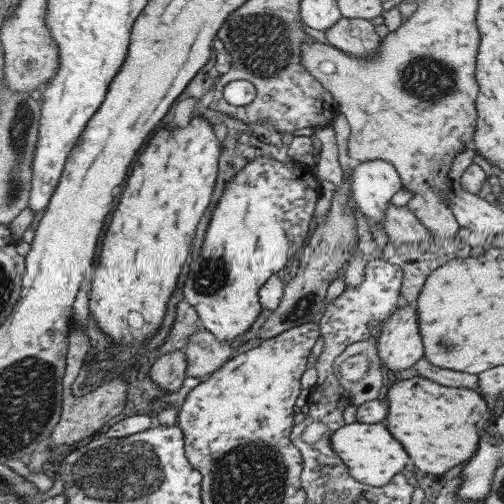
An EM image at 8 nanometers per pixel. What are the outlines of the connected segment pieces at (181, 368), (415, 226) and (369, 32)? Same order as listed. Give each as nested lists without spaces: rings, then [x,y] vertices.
[[[183,349],[163,353],[150,367],[149,379],[167,391],[177,390],[186,377],[186,358]]]
[[[389,202],[385,208],[385,216],[381,220],[381,226],[391,240],[419,242],[419,240],[434,238],[429,230],[407,210],[406,205],[397,207]]]
[[[341,16],[323,33],[329,45],[343,50],[351,58],[369,58],[377,52],[381,44],[381,38],[375,34],[373,23],[374,21]]]

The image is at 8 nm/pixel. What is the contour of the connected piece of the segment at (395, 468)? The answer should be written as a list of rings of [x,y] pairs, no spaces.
[[[355,421],[337,429],[329,435],[329,445],[333,453],[341,458],[351,478],[361,484],[372,487],[386,486],[409,460],[401,444],[381,424],[359,424]]]

